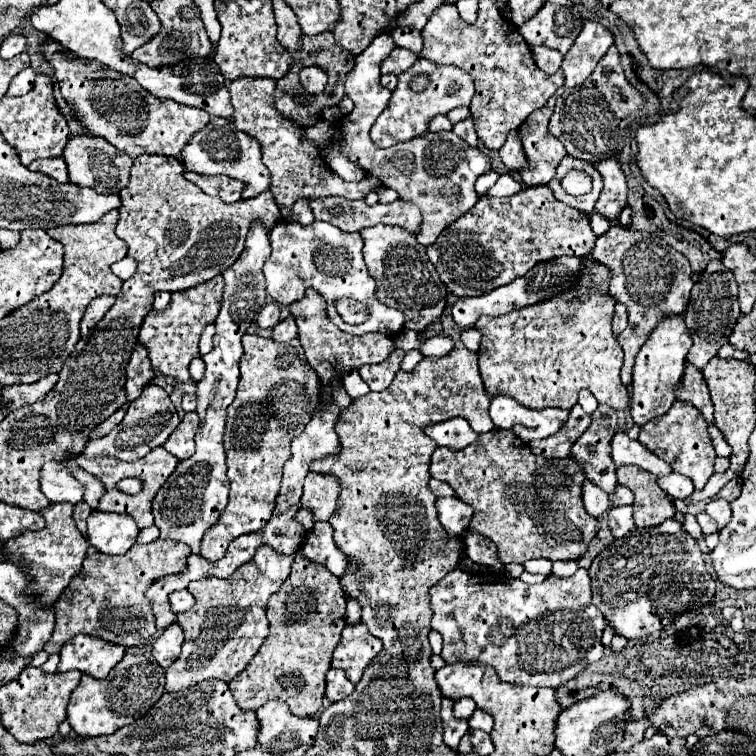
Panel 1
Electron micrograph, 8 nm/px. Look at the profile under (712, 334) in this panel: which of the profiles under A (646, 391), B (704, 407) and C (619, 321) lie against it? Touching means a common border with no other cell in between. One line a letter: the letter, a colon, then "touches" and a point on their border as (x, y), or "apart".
A: touches (690, 335)
B: touches (694, 365)
C: apart

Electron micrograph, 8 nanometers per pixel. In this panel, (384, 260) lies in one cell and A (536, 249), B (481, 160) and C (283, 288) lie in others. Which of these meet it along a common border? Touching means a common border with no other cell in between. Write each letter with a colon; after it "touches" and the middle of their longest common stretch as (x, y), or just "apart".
A: touches (435, 270)
B: touches (418, 241)
C: touches (375, 283)

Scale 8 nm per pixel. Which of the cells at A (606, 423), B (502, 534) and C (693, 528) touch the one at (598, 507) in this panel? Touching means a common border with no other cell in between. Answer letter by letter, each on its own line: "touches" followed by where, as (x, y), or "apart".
A: touches (598, 486)
B: touches (583, 503)
C: apart

